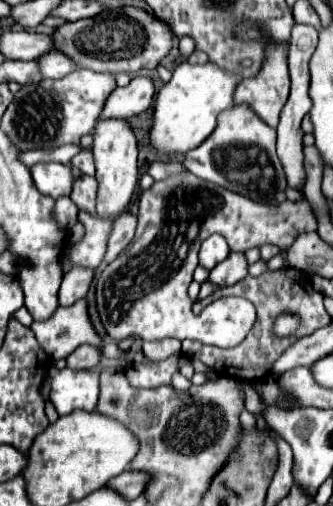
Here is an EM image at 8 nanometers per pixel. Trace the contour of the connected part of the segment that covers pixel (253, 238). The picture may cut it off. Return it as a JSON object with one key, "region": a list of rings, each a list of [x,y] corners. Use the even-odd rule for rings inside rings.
{"region":[[[178,173],[178,175],[172,175],[172,177],[164,179],[164,181],[156,181],[148,191],[144,191],[144,193],[140,195],[140,201],[138,201],[138,227],[136,227],[134,239],[132,239],[130,245],[100,273],[100,277],[98,277],[98,281],[96,281],[96,309],[98,309],[100,321],[102,321],[104,329],[106,329],[106,333],[108,333],[112,339],[116,339],[116,341],[128,339],[128,337],[140,337],[142,341],[156,341],[156,339],[164,339],[164,337],[174,337],[174,339],[180,339],[180,341],[184,341],[184,339],[202,341],[202,343],[206,343],[206,345],[216,345],[216,347],[236,347],[236,345],[248,335],[248,331],[252,329],[252,325],[254,325],[254,321],[256,321],[256,309],[254,309],[254,305],[252,305],[248,299],[242,299],[242,297],[240,297],[240,299],[238,299],[238,297],[222,297],[208,305],[199,315],[192,313],[192,301],[190,301],[190,297],[188,297],[188,285],[192,283],[192,273],[194,273],[194,269],[196,269],[196,265],[198,265],[198,249],[200,249],[202,241],[208,239],[212,233],[220,233],[220,235],[228,241],[230,251],[244,253],[244,251],[248,251],[248,249],[252,249],[252,247],[262,247],[262,245],[266,245],[266,243],[272,243],[272,245],[278,245],[278,247],[280,247],[280,245],[292,245],[298,235],[310,233],[310,231],[316,231],[316,217],[314,217],[314,213],[312,213],[312,209],[310,209],[310,205],[308,205],[306,199],[304,199],[304,201],[298,201],[298,203],[286,201],[286,205],[280,205],[280,213],[276,213],[276,209],[268,209],[268,205],[260,205],[260,203],[256,203],[256,201],[252,201],[252,199],[248,199],[248,197],[244,197],[244,195],[238,195],[238,193],[230,193],[228,189],[218,187],[218,185],[214,185],[214,183],[208,183],[208,181],[204,181],[204,179],[200,179],[200,177],[192,175],[192,173]]]}

